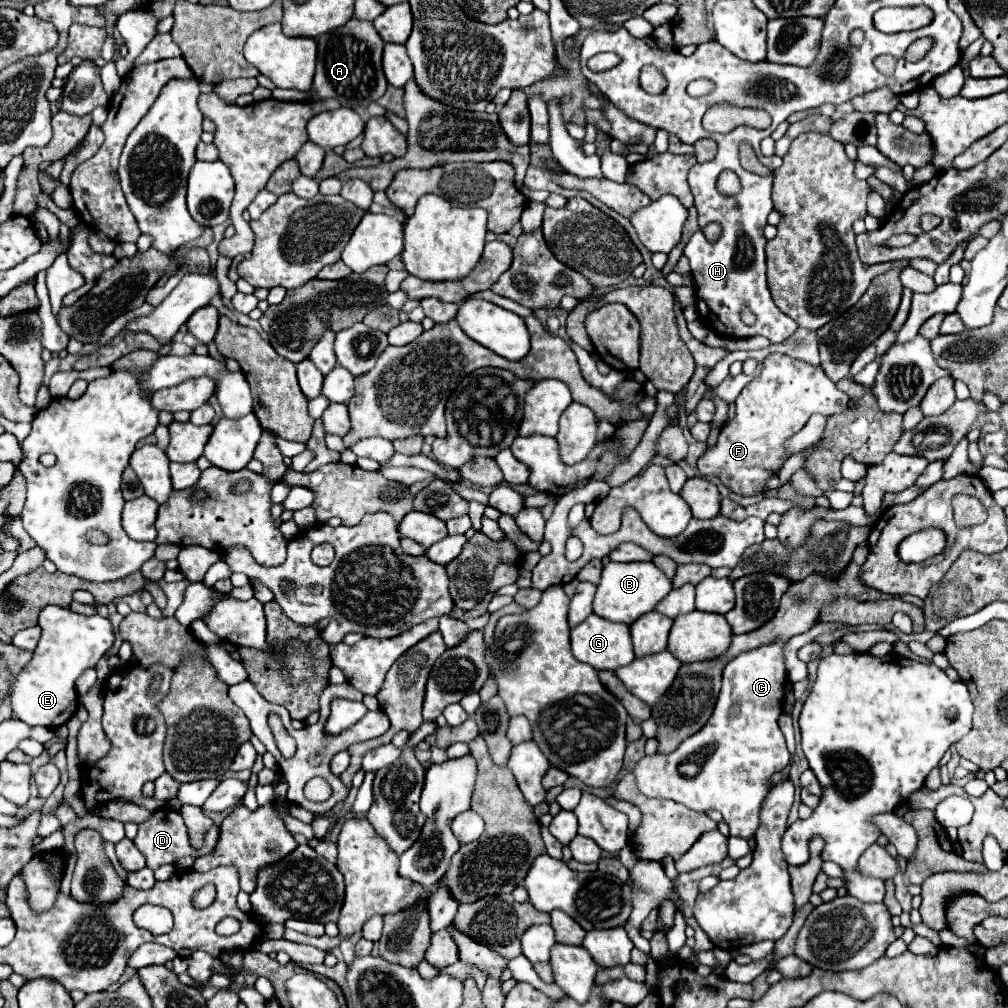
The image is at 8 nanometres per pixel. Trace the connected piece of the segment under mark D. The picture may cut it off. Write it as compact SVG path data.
M164 807L164 809L154 811L154 813L148 817L148 821L140 823L140 829L138 829L138 835L136 835L136 839L134 839L134 845L136 845L136 847L140 849L140 853L146 857L146 865L148 865L150 869L156 869L156 867L160 867L160 865L164 865L164 863L176 863L176 859L186 857L186 855L190 855L190 857L208 855L208 853L212 853L216 841L218 841L218 827L214 825L214 827L206 833L204 845L202 845L200 849L192 849L190 839L188 839L188 829L186 829L186 825L184 825L180 813L174 811L174 809Z

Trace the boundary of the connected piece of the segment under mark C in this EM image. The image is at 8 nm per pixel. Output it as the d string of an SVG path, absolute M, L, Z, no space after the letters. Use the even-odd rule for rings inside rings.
M778 641L778 643L766 645L766 647L748 651L748 653L740 653L736 659L732 659L726 665L724 677L722 677L722 691L718 695L714 713L708 719L708 723L696 735L688 737L674 753L646 755L644 759L640 759L636 763L632 773L636 777L636 785L638 785L640 793L644 793L648 797L674 799L698 813L720 811L724 821L728 823L732 835L736 835L736 837L750 839L756 833L758 813L760 813L760 805L770 789L770 777L774 773L782 771L790 761L790 753L788 753L784 735L778 727L778 717L782 713L782 701L784 701L784 689L786 689L786 667L784 667L784 657L782 657L782 645L784 643ZM702 749L708 749L710 753L706 757L700 757ZM692 757L700 759L700 771L696 777L688 779L688 777L680 775L678 767L682 763L690 761Z

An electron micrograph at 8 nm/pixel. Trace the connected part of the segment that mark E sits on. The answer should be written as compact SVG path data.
M44 607L38 625L42 627L42 639L30 663L16 675L10 701L20 721L56 729L76 713L78 693L74 681L82 671L94 667L98 659L112 647L114 631L110 621L104 617L84 617L60 607Z

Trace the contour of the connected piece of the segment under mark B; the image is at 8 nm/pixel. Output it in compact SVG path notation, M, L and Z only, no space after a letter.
M606 563L594 597L594 613L618 623L634 623L648 611L654 611L658 601L672 589L672 581L654 563Z

